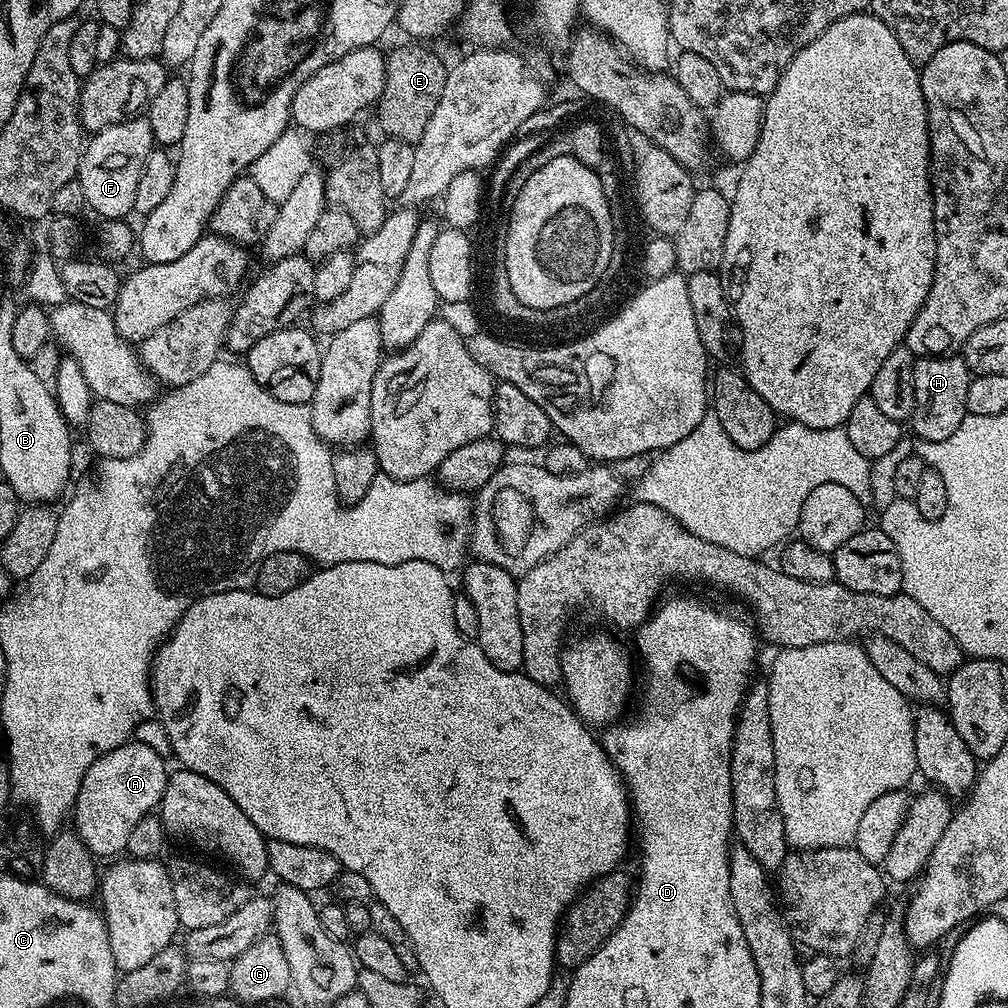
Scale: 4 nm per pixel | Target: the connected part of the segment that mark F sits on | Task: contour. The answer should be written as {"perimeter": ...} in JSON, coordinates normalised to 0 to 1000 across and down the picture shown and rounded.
{"perimeter":[[[128,117],[94,132],[84,142],[79,153],[77,178],[83,201],[104,218],[122,218],[132,213],[133,191],[137,189],[137,176],[141,165],[151,152],[153,140],[149,121],[145,117]]]}

